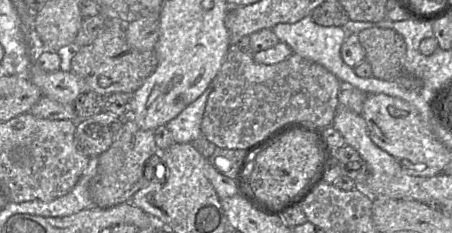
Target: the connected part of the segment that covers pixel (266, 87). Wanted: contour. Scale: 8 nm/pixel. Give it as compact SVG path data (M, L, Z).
M237 46L229 48L212 82L213 89L207 98L201 121L201 133L218 148L244 150L263 142L286 126L304 126L316 131L331 126L342 88L342 82L327 68L300 55L292 53L282 62L265 65L256 63L253 54L243 53Z

